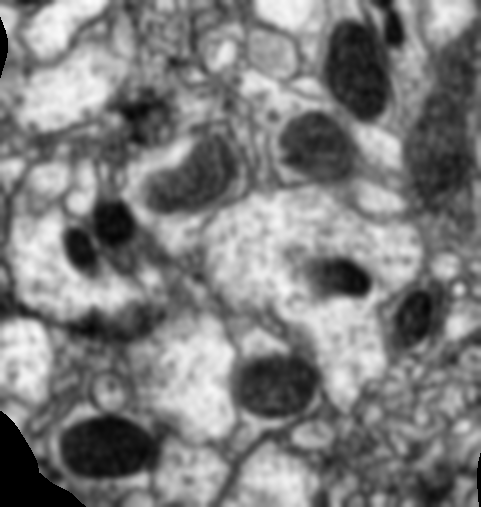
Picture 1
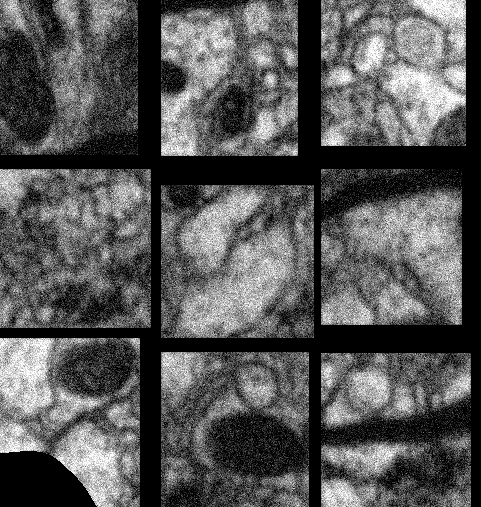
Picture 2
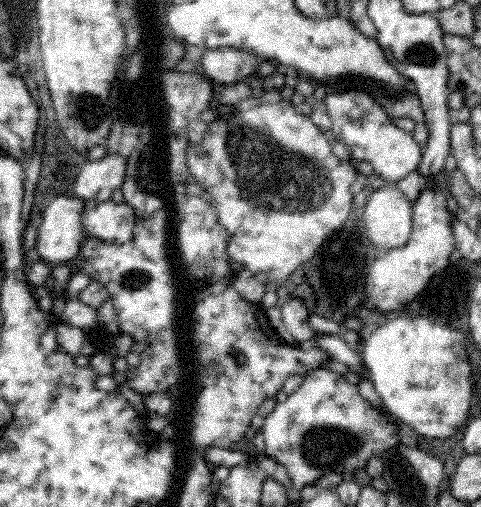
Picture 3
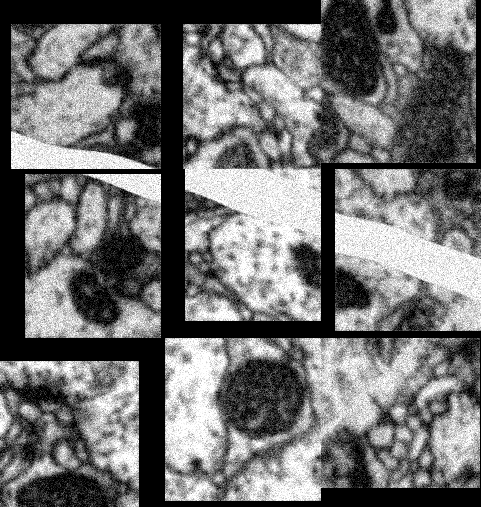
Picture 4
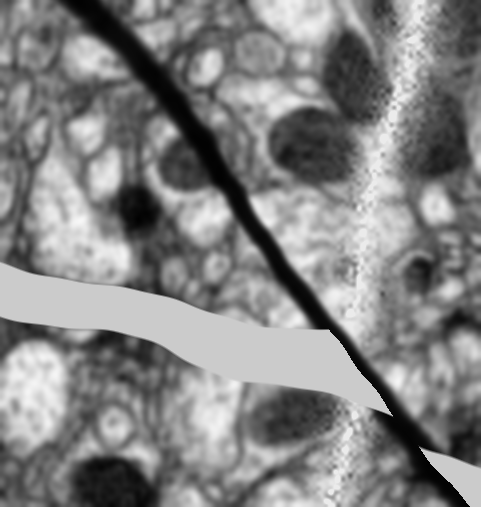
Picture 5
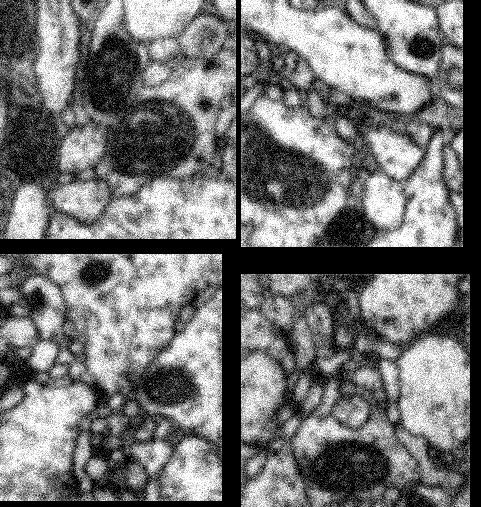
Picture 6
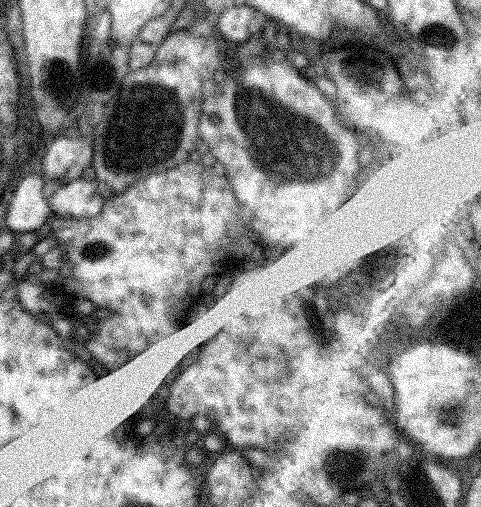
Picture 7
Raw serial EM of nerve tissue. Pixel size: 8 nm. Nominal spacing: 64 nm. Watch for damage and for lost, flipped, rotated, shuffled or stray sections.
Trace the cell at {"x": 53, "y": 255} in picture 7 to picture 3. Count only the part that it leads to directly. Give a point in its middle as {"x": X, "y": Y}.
{"x": 93, "y": 295}

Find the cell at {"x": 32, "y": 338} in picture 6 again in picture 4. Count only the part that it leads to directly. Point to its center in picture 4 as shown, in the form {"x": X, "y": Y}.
{"x": 477, "y": 320}

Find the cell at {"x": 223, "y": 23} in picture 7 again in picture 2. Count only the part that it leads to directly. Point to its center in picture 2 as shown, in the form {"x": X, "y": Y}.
{"x": 375, "y": 45}

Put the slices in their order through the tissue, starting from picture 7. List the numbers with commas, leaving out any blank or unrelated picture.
7, 3, 6, 5, 2, 1, 4

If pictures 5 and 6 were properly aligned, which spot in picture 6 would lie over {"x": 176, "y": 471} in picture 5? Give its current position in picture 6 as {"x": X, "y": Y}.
{"x": 287, "y": 446}

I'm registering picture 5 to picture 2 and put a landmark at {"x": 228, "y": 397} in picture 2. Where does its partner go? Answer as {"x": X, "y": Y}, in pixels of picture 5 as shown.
{"x": 84, "y": 439}

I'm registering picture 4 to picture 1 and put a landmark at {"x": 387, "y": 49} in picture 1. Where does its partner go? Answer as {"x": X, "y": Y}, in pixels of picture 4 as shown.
{"x": 380, "y": 33}

